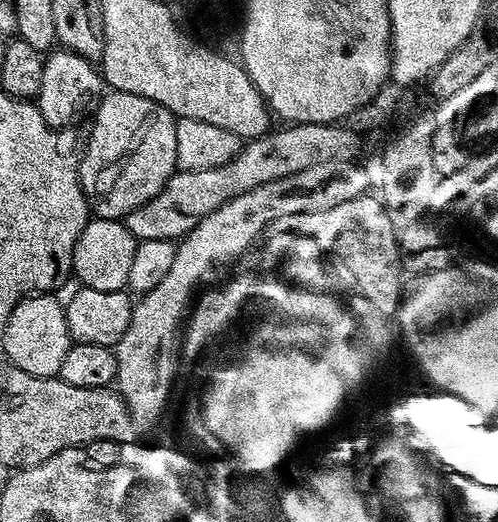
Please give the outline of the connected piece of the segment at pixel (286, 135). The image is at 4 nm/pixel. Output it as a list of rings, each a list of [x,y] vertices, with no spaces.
[[[290,123],[282,128],[286,129],[275,128],[260,137],[249,138],[230,161],[220,166],[207,170],[183,169],[174,172],[155,197],[136,207],[124,218],[128,231],[132,231],[139,242],[148,239],[181,239],[192,227],[196,227],[201,217],[216,211],[216,207],[220,207],[231,197],[242,195],[244,191],[250,191],[257,185],[272,183],[276,179],[299,173],[320,161],[349,158],[349,153],[358,145],[359,134],[342,123]]]

